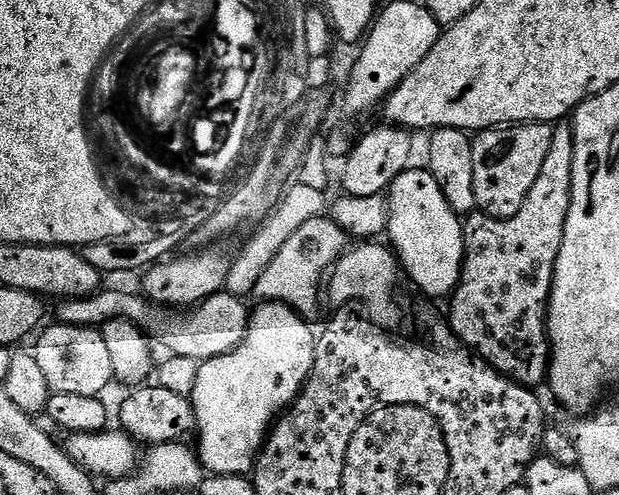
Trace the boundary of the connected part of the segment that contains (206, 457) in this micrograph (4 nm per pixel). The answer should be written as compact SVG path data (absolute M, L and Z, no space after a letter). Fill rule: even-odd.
M264 303L258 304L259 308L250 312L247 320L247 335L241 341L241 345L237 345L237 349L233 349L229 353L225 353L221 357L213 357L212 359L202 360L198 364L199 372L195 375L195 384L189 390L189 398L193 409L195 410L195 426L197 428L197 436L199 435L199 448L197 454L199 460L203 462L204 468L212 475L246 475L250 476L255 470L255 460L258 459L260 451L263 450L263 444L272 430L273 424L277 417L282 416L287 408L294 403L295 398L299 396L299 392L303 389L309 373L313 369L313 361L315 360L315 341L316 332L313 330L312 324L303 319L302 316L295 311L295 308L287 306L286 303Z

